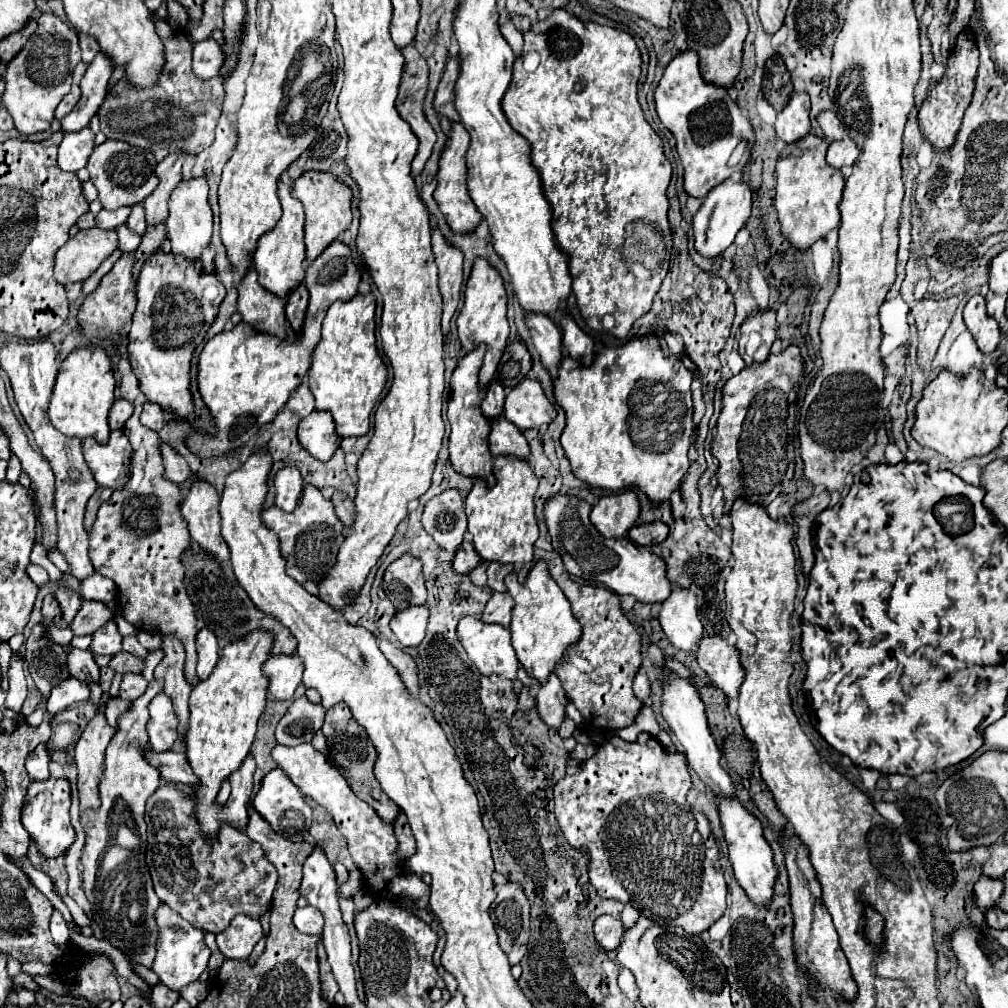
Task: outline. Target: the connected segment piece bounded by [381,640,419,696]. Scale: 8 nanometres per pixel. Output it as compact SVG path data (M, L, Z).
M381 642L381 652L387 656L387 660L397 668L401 680L405 682L407 690L417 696L419 694L419 672L417 672L417 664L413 662L413 658L409 654L405 654L401 648L393 646L391 642Z

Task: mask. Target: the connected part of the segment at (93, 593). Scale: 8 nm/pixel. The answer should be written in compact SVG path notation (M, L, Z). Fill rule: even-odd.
M93 574L91 578L81 582L81 596L85 600L103 602L103 604L111 606L113 610L117 610L117 588L115 588L113 580L103 578L99 574Z

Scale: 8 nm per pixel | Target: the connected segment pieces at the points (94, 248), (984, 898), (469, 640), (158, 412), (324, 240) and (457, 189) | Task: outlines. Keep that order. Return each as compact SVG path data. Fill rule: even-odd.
M79 230L55 256L55 280L61 284L87 280L117 248L117 230Z
M981 876L975 884L975 904L979 910L993 908L1003 894L1003 882Z
M465 616L459 620L457 626L457 636L459 642L463 644L467 656L471 658L471 662L477 666L477 670L483 676L491 676L491 674L499 674L507 680L515 680L517 678L517 658L515 658L515 650L511 646L511 632L499 624L487 624L477 616Z
M145 402L143 412L141 412L141 422L143 422L143 426L159 432L163 428L163 424L165 424L165 414L157 404Z
M307 170L303 172L295 184L293 184L293 196L303 202L305 208L305 246L307 246L307 258L315 260L325 246L329 246L333 240L337 240L351 224L353 212L351 212L351 200L353 190L343 180L337 180L331 172L319 172L319 170Z
M451 122L451 142L445 148L441 160L439 160L439 172L437 172L437 190L435 190L435 200L441 208L441 212L445 214L449 226L455 232L471 232L479 220L481 214L479 210L475 210L475 204L471 202L469 190L467 190L467 166L465 166L465 158L467 158L467 150L469 150L469 132L465 130L463 124L459 122Z

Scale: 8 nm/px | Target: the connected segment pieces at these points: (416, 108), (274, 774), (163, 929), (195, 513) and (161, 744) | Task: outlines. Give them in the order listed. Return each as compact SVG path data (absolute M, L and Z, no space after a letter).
M405 46L403 50L403 56L405 56L405 66L403 66L403 76L401 76L401 84L399 84L399 96L397 96L397 110L399 114L409 122L413 134L419 138L419 156L415 156L413 160L413 176L419 176L423 170L425 170L425 164L433 152L433 146L437 142L437 134L435 130L431 128L425 112L423 112L423 100L427 96L427 86L429 86L429 70L427 70L427 62L423 60L423 56L415 50L415 46Z
M275 768L275 770L271 770L271 772L263 778L261 788L259 788L259 792L255 794L255 798L253 798L253 806L255 806L255 810L271 824L271 828L273 828L279 836L283 836L283 838L287 838L287 840L291 840L291 842L303 842L303 840L305 840L305 834L307 834L307 830L309 830L311 822L313 822L313 810L311 810L311 806L305 802L303 794L297 790L297 786L291 782L291 778L287 778L287 776L283 774L283 770Z
M159 904L155 910L155 922L159 926L159 946L151 970L167 988L181 992L187 984L195 982L207 970L211 950L203 940L203 932L195 930L195 926L191 926L185 918L179 918L179 914L175 914L167 904Z
M205 478L193 480L181 502L181 514L189 524L191 538L223 562L229 556L229 548L221 536L219 494L215 486L211 486Z
M157 694L153 702L149 704L149 722L147 722L147 734L151 748L155 752L169 750L177 740L177 724L171 698L165 694Z

